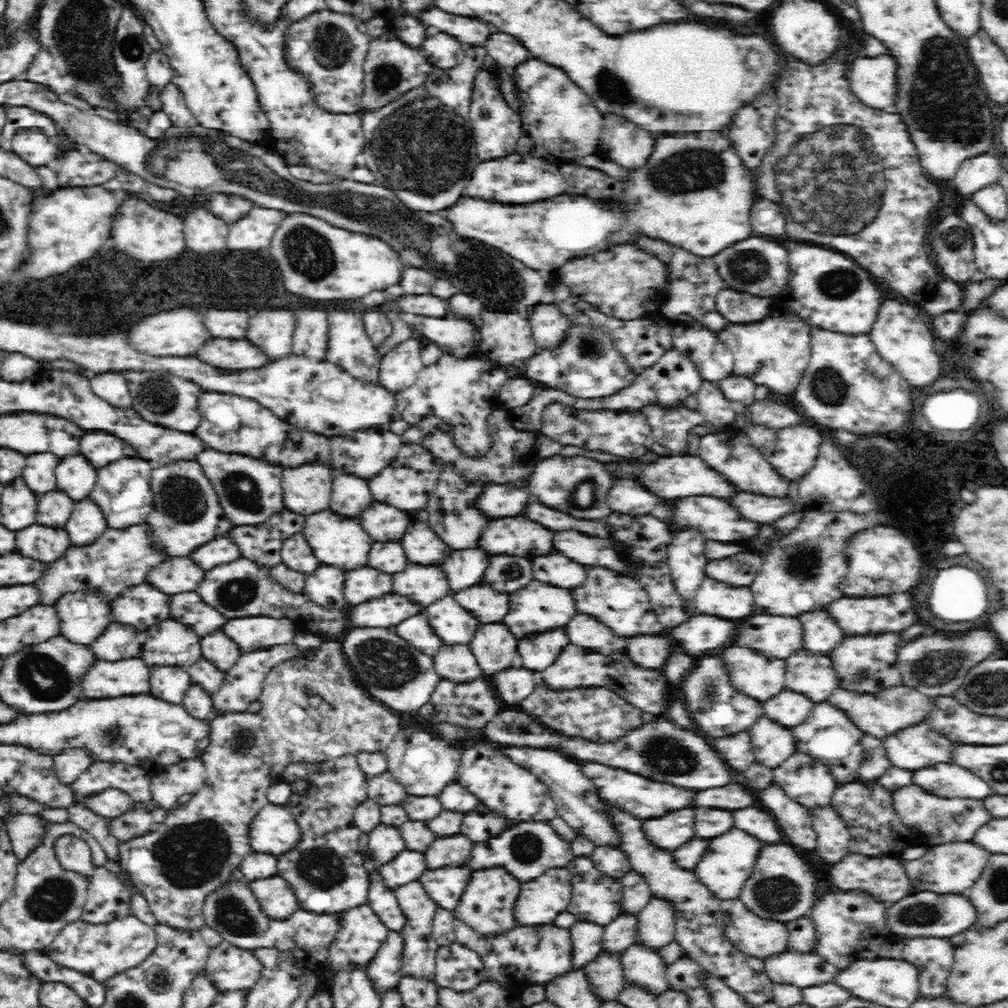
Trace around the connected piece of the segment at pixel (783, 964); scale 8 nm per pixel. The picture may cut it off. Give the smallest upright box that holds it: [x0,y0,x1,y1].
[763,951,840,988]

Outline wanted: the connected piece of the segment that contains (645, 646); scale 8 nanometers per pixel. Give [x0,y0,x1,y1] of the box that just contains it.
[628,636,670,668]

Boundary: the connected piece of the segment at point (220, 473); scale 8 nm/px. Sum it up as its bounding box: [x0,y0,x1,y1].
[198,448,284,526]

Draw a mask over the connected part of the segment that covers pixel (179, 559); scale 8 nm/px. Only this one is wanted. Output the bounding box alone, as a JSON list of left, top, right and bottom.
[146,556,206,594]

